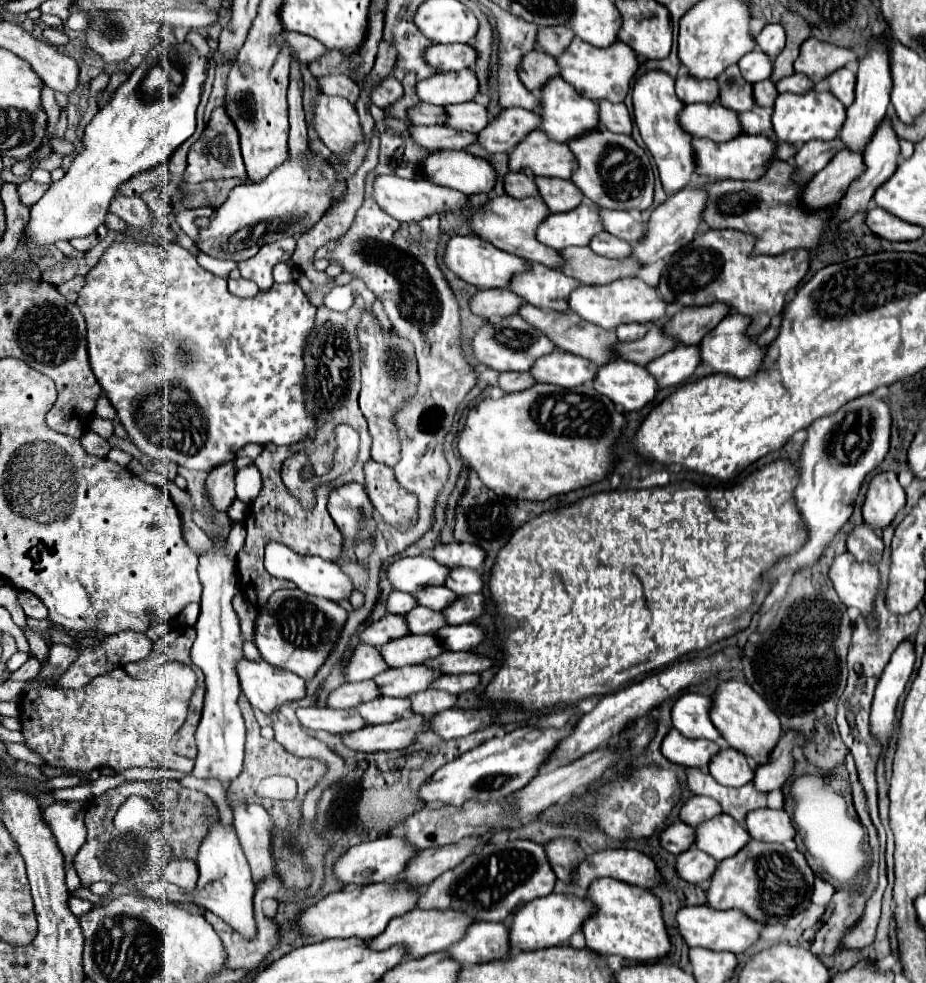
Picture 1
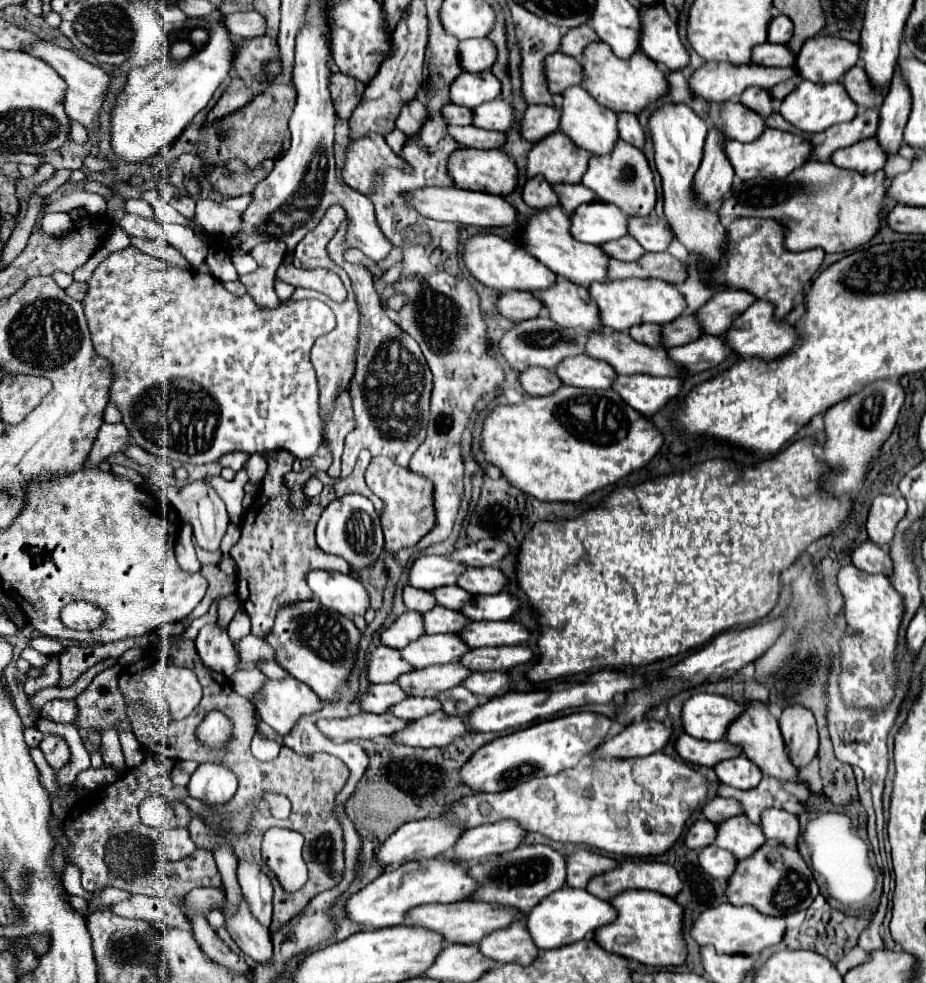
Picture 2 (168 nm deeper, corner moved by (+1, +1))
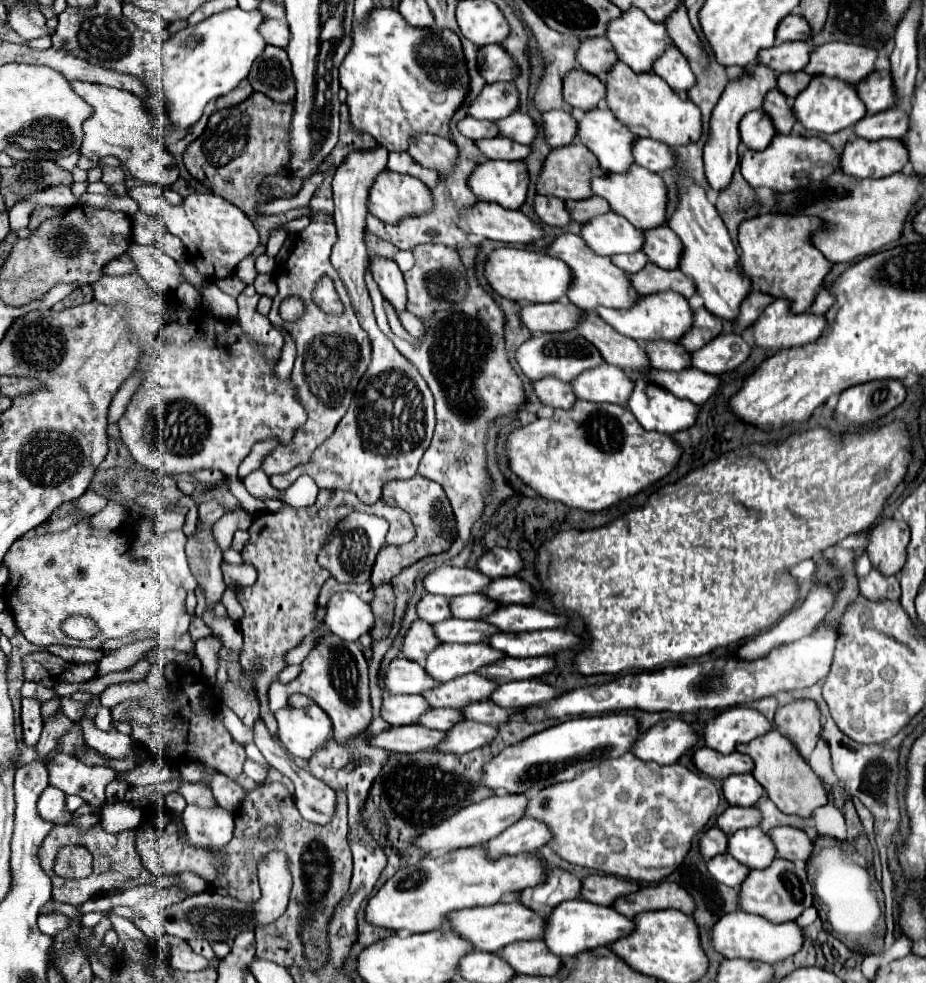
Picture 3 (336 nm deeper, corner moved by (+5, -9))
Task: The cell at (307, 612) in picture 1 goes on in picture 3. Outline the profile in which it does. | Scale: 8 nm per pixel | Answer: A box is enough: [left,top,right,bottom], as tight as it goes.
[286,634,372,744]

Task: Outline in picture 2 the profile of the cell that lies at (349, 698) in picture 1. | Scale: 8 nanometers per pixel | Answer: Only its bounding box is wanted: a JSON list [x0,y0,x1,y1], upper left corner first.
[360,684,406,714]

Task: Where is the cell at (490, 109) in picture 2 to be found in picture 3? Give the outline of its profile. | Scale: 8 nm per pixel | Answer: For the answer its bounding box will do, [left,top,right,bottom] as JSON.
[496,110,538,144]

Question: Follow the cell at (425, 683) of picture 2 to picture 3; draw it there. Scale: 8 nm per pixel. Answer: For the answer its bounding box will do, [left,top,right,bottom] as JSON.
[424,674,496,708]

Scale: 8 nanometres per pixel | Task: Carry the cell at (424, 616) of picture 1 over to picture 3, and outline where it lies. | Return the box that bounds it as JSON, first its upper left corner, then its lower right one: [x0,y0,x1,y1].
[434,618,500,644]

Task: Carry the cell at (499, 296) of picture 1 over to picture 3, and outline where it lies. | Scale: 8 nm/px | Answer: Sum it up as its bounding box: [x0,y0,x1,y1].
[520,302,582,332]

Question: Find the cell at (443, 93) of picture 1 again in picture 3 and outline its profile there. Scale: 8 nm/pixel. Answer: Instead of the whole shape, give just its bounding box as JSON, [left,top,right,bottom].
[470,82,520,122]

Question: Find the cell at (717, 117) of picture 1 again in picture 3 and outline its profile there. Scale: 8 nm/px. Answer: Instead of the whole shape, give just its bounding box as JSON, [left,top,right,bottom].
[740,110,776,150]

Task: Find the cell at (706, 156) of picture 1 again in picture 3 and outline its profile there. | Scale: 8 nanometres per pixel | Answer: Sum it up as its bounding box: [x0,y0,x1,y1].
[740,134,840,192]

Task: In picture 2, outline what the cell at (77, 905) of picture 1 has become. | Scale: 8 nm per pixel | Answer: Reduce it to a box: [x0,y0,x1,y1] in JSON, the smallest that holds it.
[88,888,130,910]

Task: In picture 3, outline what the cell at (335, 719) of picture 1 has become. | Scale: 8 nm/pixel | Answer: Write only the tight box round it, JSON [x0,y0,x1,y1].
[370,724,444,752]

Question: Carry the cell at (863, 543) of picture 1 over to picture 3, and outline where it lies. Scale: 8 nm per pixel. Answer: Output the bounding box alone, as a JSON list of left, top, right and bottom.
[858,568,900,602]

